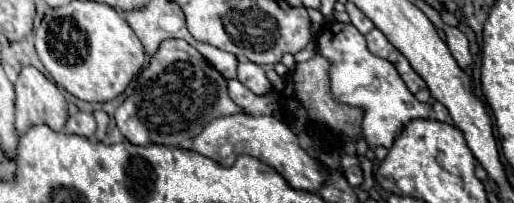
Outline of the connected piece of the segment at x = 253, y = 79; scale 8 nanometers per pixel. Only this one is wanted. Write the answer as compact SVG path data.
M240 62L238 64L238 80L258 96L266 94L266 90L270 88L270 80L266 78L264 68L254 62Z

